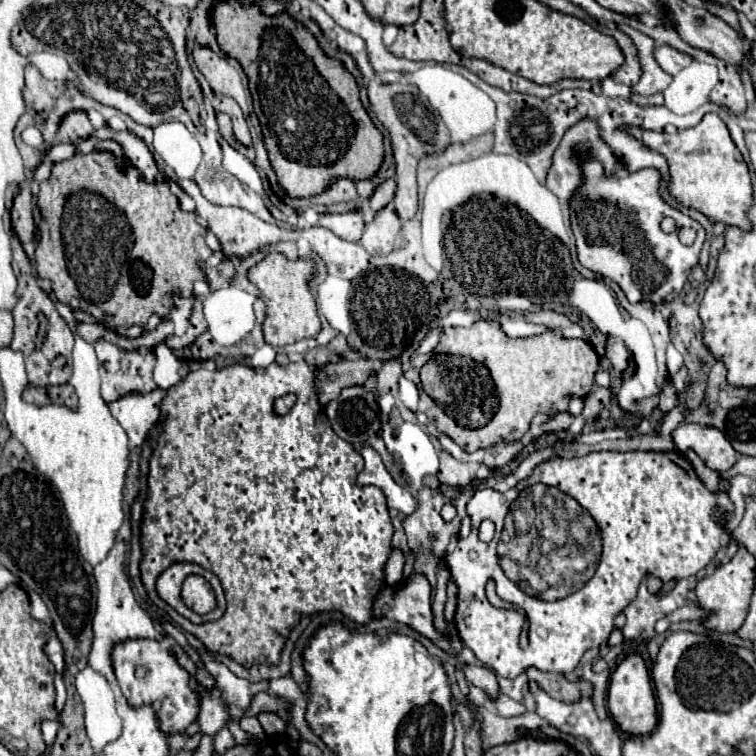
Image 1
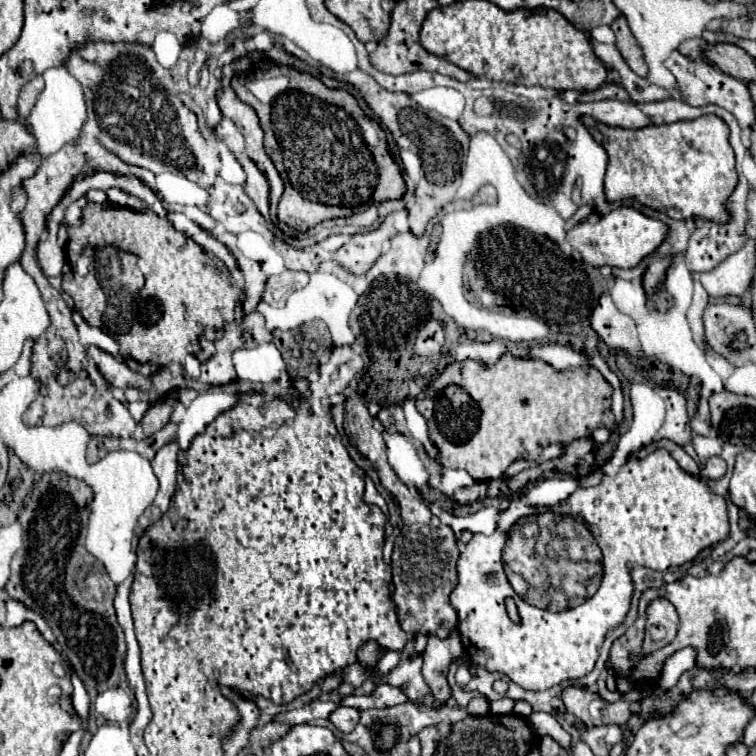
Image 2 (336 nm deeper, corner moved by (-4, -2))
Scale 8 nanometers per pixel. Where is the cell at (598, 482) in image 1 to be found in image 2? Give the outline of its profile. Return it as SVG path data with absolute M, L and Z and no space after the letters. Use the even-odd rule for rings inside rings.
M656 449L644 459L630 459L616 477L604 477L598 487L582 489L578 487L568 501L560 503L558 507L550 507L554 513L560 513L564 517L574 517L578 521L584 521L590 527L590 533L594 535L598 547L604 555L604 577L600 583L600 589L594 597L586 599L580 607L552 613L546 609L538 609L524 599L520 599L512 585L506 579L504 565L502 565L502 549L504 549L504 537L500 533L506 533L516 521L532 515L532 509L524 503L524 497L510 501L510 507L502 513L498 521L498 529L494 535L474 535L470 543L462 549L456 571L458 571L458 585L450 593L450 605L458 613L458 631L464 645L466 655L486 667L488 671L498 671L508 675L516 685L532 691L544 691L550 689L562 681L568 679L580 679L588 675L594 669L594 663L598 659L598 649L602 647L602 641L606 633L614 627L618 627L628 609L632 599L632 579L630 579L630 563L638 563L646 569L666 571L668 567L680 567L686 561L692 561L704 547L716 547L730 531L728 527L728 515L726 515L726 501L710 491L706 481L692 477L680 469L680 465L674 461L674 457L666 449ZM506 597L512 597L518 605L522 623L516 625L508 613L506 613Z

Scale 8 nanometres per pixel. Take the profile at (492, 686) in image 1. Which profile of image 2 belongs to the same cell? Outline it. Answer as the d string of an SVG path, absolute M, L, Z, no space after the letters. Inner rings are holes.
M532 713L528 719L536 727L536 733L540 737L550 735L552 739L556 739L560 743L562 749L566 749L568 753L572 753L572 739L570 739L570 735L562 729L562 725L550 713Z

